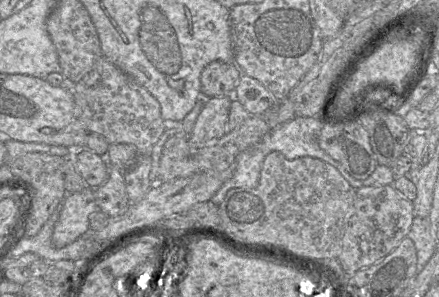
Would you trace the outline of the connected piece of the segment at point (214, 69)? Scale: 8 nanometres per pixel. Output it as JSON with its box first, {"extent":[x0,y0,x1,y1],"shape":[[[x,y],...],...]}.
{"extent":[201,61,241,98],"shape":[[[213,61],[201,73],[201,92],[209,98],[233,96],[241,76],[234,62]]]}

